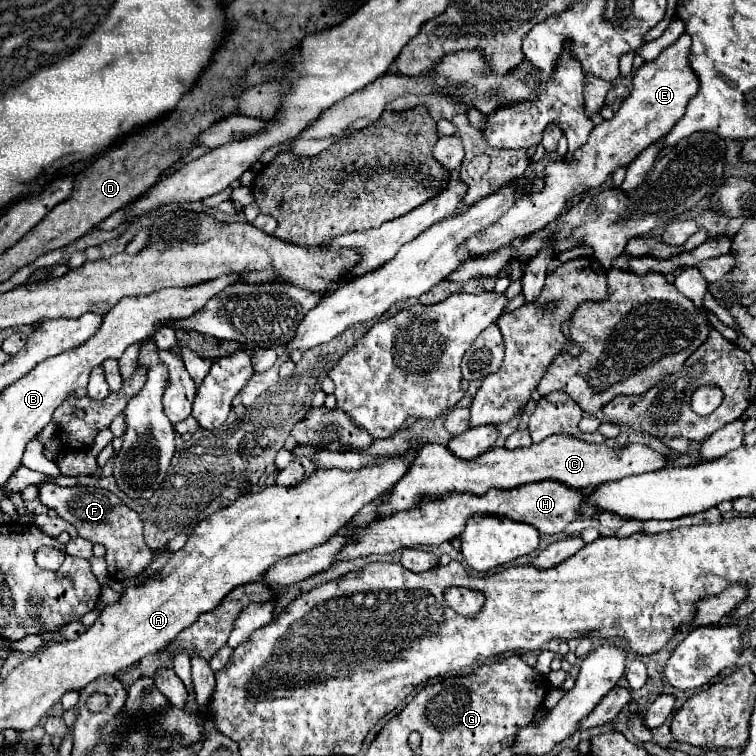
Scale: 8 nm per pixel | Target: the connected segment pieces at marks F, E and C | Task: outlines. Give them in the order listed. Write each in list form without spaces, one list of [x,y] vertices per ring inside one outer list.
[[[50,481],[38,483],[38,499],[42,505],[54,509],[62,519],[72,523],[80,537],[88,539],[90,543],[100,543],[106,547],[106,563],[110,579],[126,581],[140,571],[144,571],[154,557],[154,551],[144,543],[142,535],[142,521],[136,511],[128,509],[126,505],[118,503],[118,497],[102,487],[58,487]]]
[[[684,33],[674,45],[666,47],[654,61],[644,63],[632,79],[634,87],[630,97],[624,99],[616,115],[610,121],[602,121],[592,129],[588,141],[572,153],[572,161],[554,159],[546,165],[544,189],[540,193],[516,193],[512,209],[508,209],[494,225],[486,227],[484,231],[468,239],[466,247],[470,255],[476,257],[496,251],[504,245],[510,245],[516,237],[528,237],[544,229],[548,223],[552,223],[558,215],[566,211],[566,207],[576,195],[604,185],[606,179],[618,167],[628,167],[638,157],[638,153],[642,153],[646,147],[664,137],[668,129],[672,129],[672,125],[676,125],[676,121],[684,115],[688,101],[696,95],[700,87],[696,83],[696,75],[692,75],[690,71],[692,67],[688,65],[688,49],[690,37]]]
[[[566,433],[550,435],[540,443],[534,443],[524,449],[514,449],[514,451],[504,449],[504,447],[494,447],[472,461],[460,461],[458,457],[448,453],[444,445],[428,443],[416,451],[416,457],[408,473],[396,483],[396,487],[392,487],[390,499],[378,507],[378,517],[418,505],[418,499],[422,495],[428,495],[432,499],[448,491],[472,491],[476,495],[482,495],[492,487],[512,489],[526,483],[534,483],[534,481],[546,481],[546,479],[558,481],[570,489],[582,491],[606,481],[616,481],[626,475],[658,471],[670,461],[674,461],[674,457],[658,453],[644,443],[630,443],[620,449],[610,449],[608,445],[576,441],[576,437],[566,435]]]

